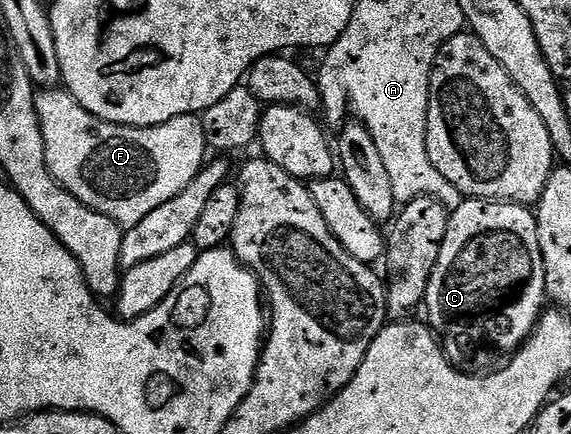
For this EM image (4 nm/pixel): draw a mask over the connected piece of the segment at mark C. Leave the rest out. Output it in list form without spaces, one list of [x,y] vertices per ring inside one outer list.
[[[463,198],[462,204],[450,211],[448,233],[430,275],[424,304],[425,318],[440,336],[442,349],[454,366],[467,373],[482,373],[489,368],[486,367],[489,363],[497,364],[503,357],[513,355],[530,338],[531,331],[544,314],[545,303],[548,303],[546,270],[535,212],[520,203]]]

